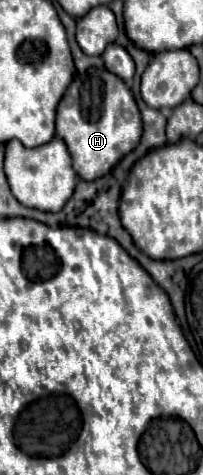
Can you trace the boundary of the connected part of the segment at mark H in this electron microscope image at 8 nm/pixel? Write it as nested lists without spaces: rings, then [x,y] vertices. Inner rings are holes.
[[[90,68],[82,74],[78,74],[72,80],[72,84],[68,86],[68,90],[62,96],[58,110],[56,110],[56,136],[60,136],[66,142],[68,154],[72,156],[72,166],[82,180],[94,180],[94,178],[110,172],[124,154],[128,154],[132,148],[136,148],[140,134],[142,134],[142,120],[140,120],[140,112],[138,112],[132,92],[120,78],[116,78],[116,74],[112,74],[104,68],[102,70]]]

